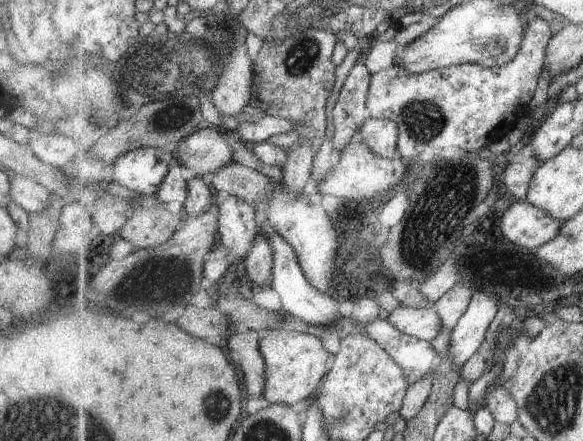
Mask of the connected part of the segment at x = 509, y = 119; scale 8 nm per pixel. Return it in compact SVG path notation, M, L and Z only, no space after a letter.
M532 16L517 57L502 67L487 69L474 63L435 68L413 75L408 69L390 67L371 76L367 106L369 118L390 119L399 126L398 150L410 164L428 144L434 148L464 148L483 152L487 146L514 130L516 122L528 114L530 102L546 66L546 51L552 28Z

